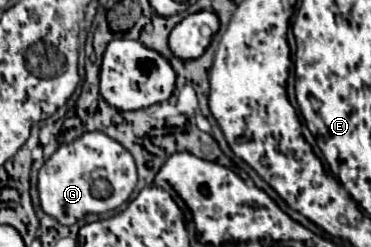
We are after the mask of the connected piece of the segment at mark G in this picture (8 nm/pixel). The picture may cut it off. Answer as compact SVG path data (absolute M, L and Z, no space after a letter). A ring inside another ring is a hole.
M85 131L71 143L59 145L59 149L39 169L39 199L47 215L55 217L63 225L73 225L87 213L107 213L117 209L129 199L137 183L137 169L133 155L115 139L103 131ZM99 181L107 181L109 187L99 187Z

